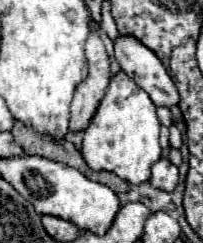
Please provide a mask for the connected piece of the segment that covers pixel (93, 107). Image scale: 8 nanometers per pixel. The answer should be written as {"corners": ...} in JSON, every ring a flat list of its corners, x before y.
{"corners":[[91,30,89,38,87,38,85,56,87,56,87,66,89,66,89,76,75,90,75,98,71,102,69,132,79,132,89,126,91,118,97,112,99,102,105,96,109,80,111,80,109,58,107,58,105,46,95,30]]}

